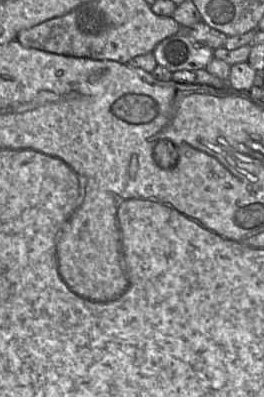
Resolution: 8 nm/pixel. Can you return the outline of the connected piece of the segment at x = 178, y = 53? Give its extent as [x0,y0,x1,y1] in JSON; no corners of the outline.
[152,33,214,73]

